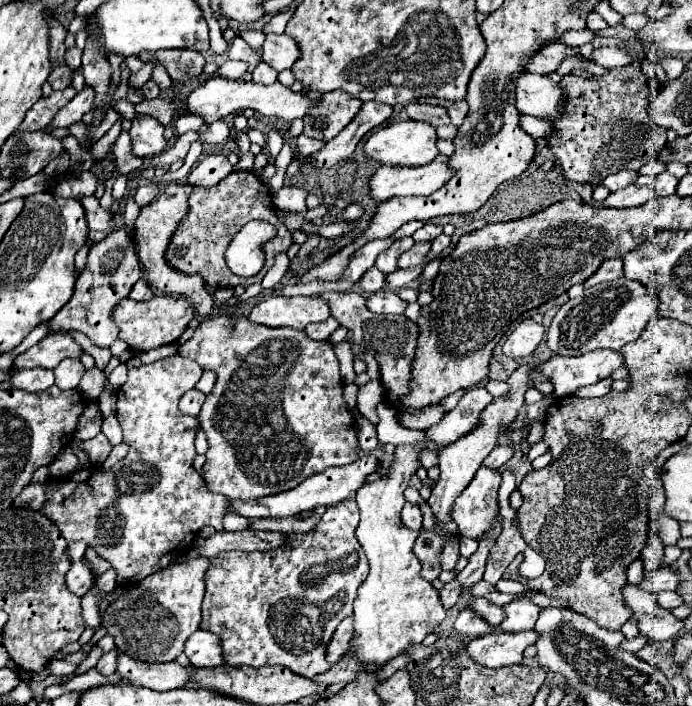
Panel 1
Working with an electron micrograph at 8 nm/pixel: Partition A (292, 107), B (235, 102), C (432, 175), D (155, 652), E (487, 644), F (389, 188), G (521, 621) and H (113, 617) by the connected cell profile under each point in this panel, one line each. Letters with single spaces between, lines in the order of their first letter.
A B
C F
D H
E
G

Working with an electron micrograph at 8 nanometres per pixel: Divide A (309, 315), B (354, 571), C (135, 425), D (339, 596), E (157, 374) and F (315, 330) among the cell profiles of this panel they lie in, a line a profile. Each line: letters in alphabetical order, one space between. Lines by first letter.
A
B D
C E
F

